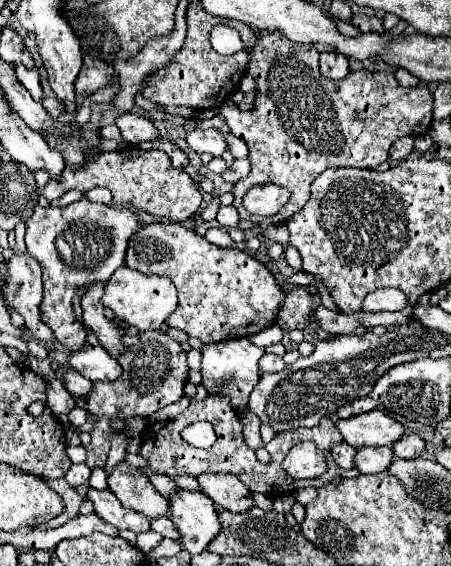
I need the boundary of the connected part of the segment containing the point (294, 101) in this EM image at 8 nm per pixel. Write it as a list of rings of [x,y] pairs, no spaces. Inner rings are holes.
[[[259,34],[257,46],[249,52],[249,74],[257,80],[257,96],[255,106],[249,112],[239,112],[237,106],[223,108],[223,118],[227,120],[231,132],[241,138],[249,146],[251,172],[247,178],[239,180],[233,186],[235,202],[233,206],[239,210],[239,218],[251,220],[253,224],[285,223],[295,212],[299,212],[309,200],[309,186],[317,174],[327,168],[357,167],[375,168],[377,164],[389,158],[391,144],[409,134],[425,134],[433,120],[433,94],[425,84],[417,88],[403,88],[391,72],[353,72],[345,82],[329,82],[319,72],[319,52],[313,46],[297,46],[293,42],[285,42],[281,34]],[[257,184],[279,184],[291,190],[291,200],[285,204],[273,222],[265,217],[251,216],[243,208],[243,196],[249,186]]]

